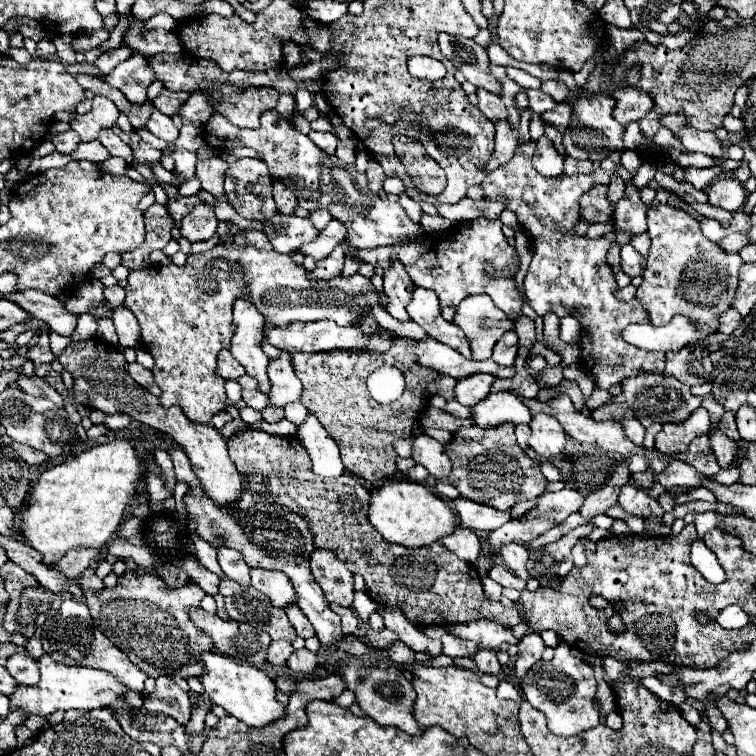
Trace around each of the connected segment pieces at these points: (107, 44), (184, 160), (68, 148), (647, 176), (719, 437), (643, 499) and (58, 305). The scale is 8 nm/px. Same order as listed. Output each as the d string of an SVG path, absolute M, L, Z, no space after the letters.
M129 13L129 15L122 15L120 17L117 26L111 32L110 38L99 46L103 51L110 51L121 46L124 32L129 23L128 18L131 16L132 14Z
M173 148L173 160L175 160L175 172L181 176L183 182L187 182L195 176L197 154L181 150L181 148Z
M73 130L59 132L59 134L47 134L47 140L53 142L55 148L57 148L57 152L61 152L61 154L71 154L71 152L75 152L77 146L79 146L79 142L81 142L79 134L73 132Z
M643 162L643 164L641 164L641 168L637 170L635 178L633 178L633 186L635 186L637 190L645 188L645 186L647 186L647 182L649 182L649 180L653 180L655 172L657 172L657 168L655 168L653 164L647 164L647 162Z
M717 428L713 430L715 436L711 436L711 448L717 456L717 462L721 468L729 468L737 456L737 442L729 440L723 432L719 432Z
M625 484L621 488L619 494L619 506L631 514L631 516L641 516L641 518L649 518L649 516L663 516L663 508L659 506L659 502L647 494L647 490Z
M23 290L23 292L11 292L3 296L5 300L15 302L25 312L31 312L31 316L41 318L53 332L71 336L77 326L77 316L67 312L63 302L59 302L55 296L49 296L39 290Z

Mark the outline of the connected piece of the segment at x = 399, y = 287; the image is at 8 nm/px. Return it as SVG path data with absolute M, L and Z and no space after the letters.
M393 264L387 272L385 272L385 296L387 296L387 312L397 318L399 322L409 320L409 314L405 310L405 306L409 304L411 296L413 296L413 284L411 278L407 276L405 268L399 264Z

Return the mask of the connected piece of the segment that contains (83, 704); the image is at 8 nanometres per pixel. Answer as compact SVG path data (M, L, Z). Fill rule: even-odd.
M49 654L41 656L37 660L41 670L41 680L35 686L21 686L17 684L15 692L11 692L9 698L9 710L21 710L25 714L37 714L37 716L49 716L55 710L97 710L111 706L115 700L121 700L127 692L119 680L109 676L109 672L101 672L87 666L67 666L61 662L55 662Z

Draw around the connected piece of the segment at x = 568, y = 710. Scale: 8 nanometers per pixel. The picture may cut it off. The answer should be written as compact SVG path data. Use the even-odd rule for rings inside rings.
M559 644L555 648L555 658L551 662L537 662L523 680L525 700L539 712L545 714L547 726L557 736L575 736L587 728L599 724L597 710L597 682L593 676L593 666L575 658L567 644Z

